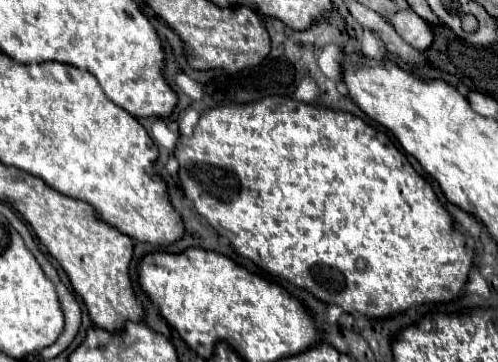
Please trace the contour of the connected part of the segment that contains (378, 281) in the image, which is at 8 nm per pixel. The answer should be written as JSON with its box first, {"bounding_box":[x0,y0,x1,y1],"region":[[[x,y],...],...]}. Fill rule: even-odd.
{"bounding_box":[174,97,474,317],"region":[[[264,97],[254,103],[222,105],[216,109],[208,109],[206,113],[200,115],[200,121],[194,127],[194,133],[190,137],[182,135],[178,139],[174,155],[180,163],[178,177],[182,181],[184,195],[194,203],[196,211],[208,221],[210,227],[214,227],[220,235],[230,239],[230,243],[238,255],[254,261],[264,271],[284,277],[290,283],[294,283],[296,287],[310,291],[314,297],[318,297],[324,303],[340,305],[348,313],[360,313],[366,317],[388,317],[392,313],[406,311],[412,305],[448,303],[448,301],[458,299],[464,293],[468,275],[474,267],[474,249],[466,247],[466,235],[456,229],[450,213],[436,199],[432,185],[410,165],[406,155],[400,149],[396,149],[394,143],[384,133],[374,131],[360,117],[354,117],[344,111],[334,111],[334,109],[328,109],[322,105],[302,103],[302,101],[296,101],[290,97]],[[286,225],[296,225],[294,257],[292,257],[292,249],[290,249],[290,253],[286,253],[286,251],[284,253],[268,253],[268,249],[266,249],[268,235],[272,233],[272,239],[274,239],[274,233],[276,233],[276,239],[286,239],[286,233],[292,233],[292,231],[286,231]]]}

